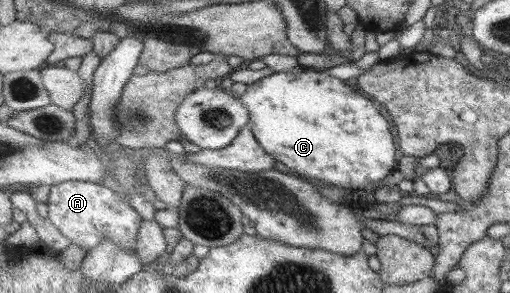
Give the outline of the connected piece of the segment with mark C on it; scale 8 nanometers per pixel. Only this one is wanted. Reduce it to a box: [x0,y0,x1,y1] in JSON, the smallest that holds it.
[240,68,397,189]

